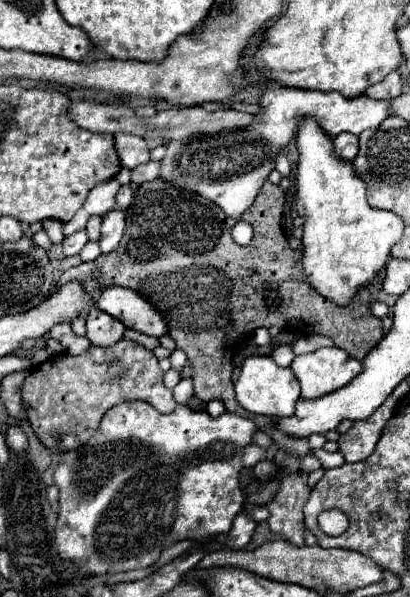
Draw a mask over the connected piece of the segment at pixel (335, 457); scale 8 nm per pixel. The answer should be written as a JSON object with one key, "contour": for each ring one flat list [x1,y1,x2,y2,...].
{"contour":[[315,449,312,452,312,455,317,457,324,469,331,469,335,467,340,467,345,464,343,455,339,451,330,453,322,449]]}

